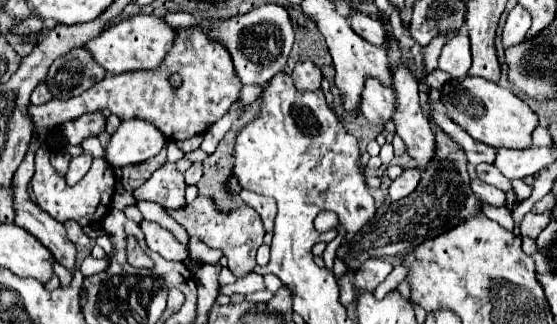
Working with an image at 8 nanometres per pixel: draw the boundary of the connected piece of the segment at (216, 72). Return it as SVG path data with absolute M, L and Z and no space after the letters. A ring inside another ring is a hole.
M190 28L176 30L174 46L168 50L166 62L162 62L158 70L132 70L130 74L106 76L82 96L70 100L50 100L42 106L32 104L30 116L38 134L46 134L62 122L108 108L120 120L142 118L152 122L168 140L186 140L206 132L214 122L218 122L230 106L240 100L240 90L242 82L236 76L230 52L222 44L210 40L202 28ZM170 74L178 74L182 78L178 92L168 82Z

